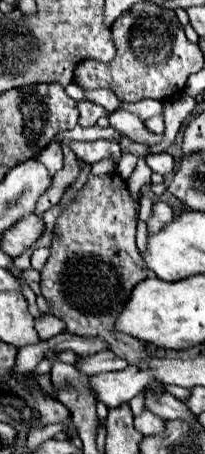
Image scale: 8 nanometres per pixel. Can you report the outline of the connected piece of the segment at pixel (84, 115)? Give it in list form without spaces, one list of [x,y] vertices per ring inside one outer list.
[[[79,102],[79,124],[81,126],[95,126],[95,122],[107,114],[109,112],[103,106],[97,106],[93,102]]]

